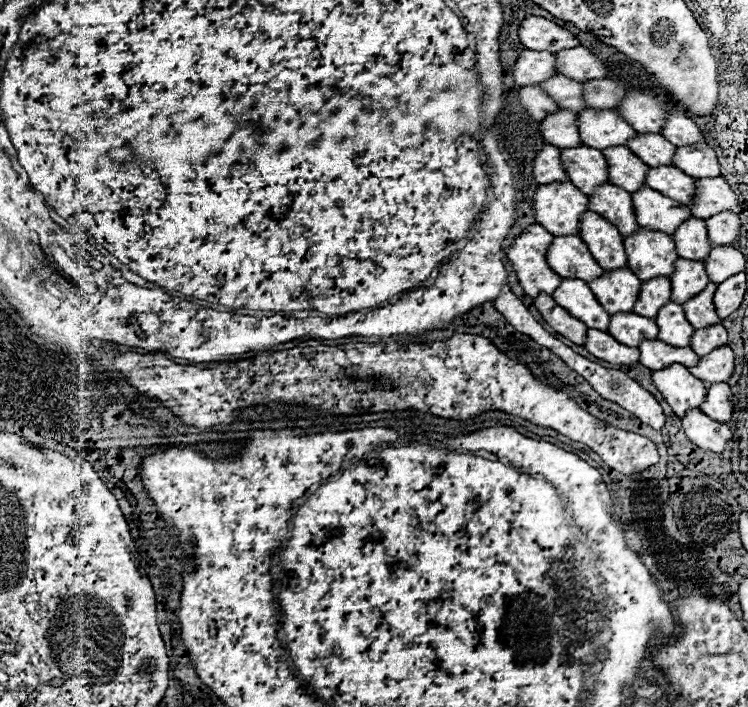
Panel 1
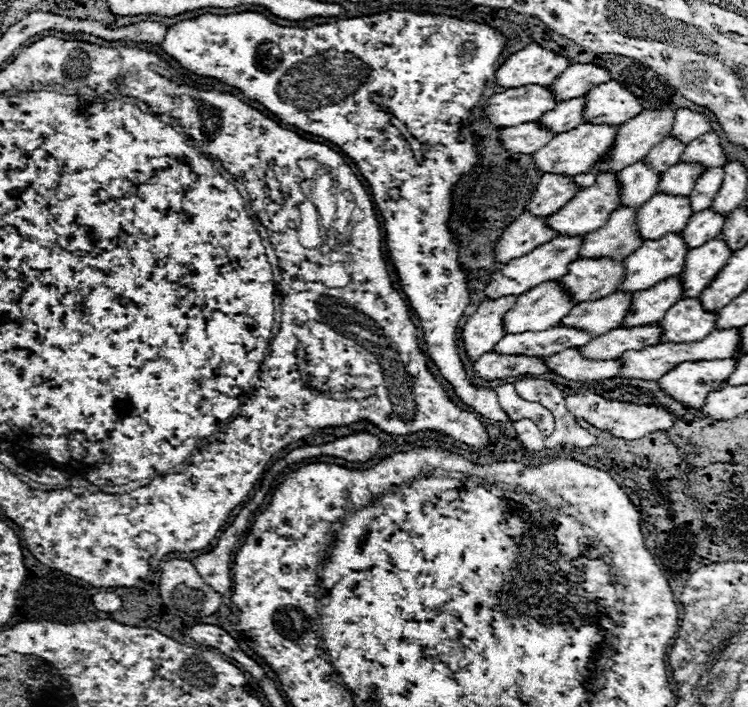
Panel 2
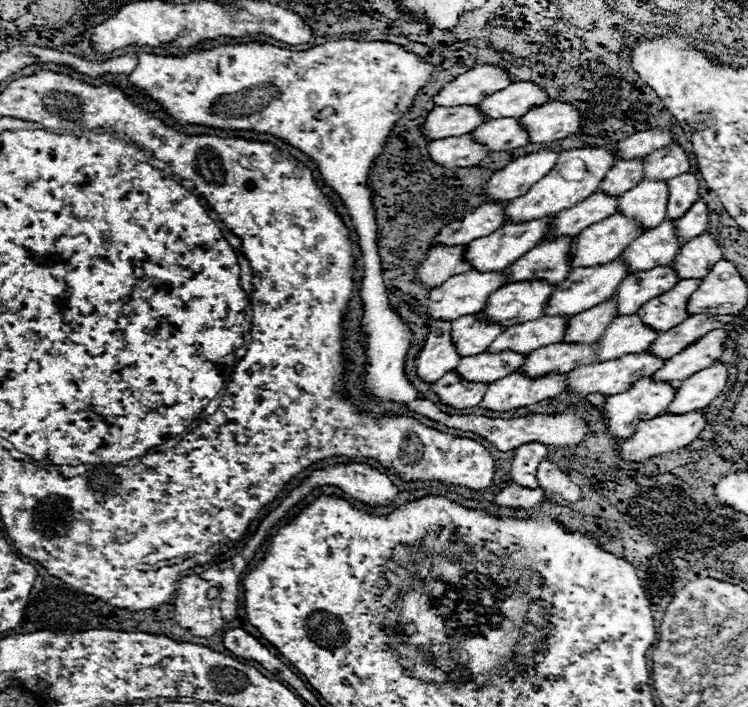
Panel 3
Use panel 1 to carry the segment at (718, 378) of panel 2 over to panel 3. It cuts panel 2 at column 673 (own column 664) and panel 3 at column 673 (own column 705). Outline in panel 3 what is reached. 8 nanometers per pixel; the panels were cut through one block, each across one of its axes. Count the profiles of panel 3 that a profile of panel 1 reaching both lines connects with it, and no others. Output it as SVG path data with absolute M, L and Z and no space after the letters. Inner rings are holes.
M642 378L632 390L614 394L604 404L604 418L608 428L618 438L634 434L636 426L662 414L674 400L676 386L672 382L656 382Z

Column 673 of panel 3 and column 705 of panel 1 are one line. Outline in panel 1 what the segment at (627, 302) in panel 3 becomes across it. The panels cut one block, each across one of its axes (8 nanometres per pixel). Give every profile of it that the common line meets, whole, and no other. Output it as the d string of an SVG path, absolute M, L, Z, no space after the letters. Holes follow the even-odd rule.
M676 260L676 272L670 276L672 282L672 300L682 304L694 298L698 290L704 290L710 284L710 278L704 270L704 262L692 260Z

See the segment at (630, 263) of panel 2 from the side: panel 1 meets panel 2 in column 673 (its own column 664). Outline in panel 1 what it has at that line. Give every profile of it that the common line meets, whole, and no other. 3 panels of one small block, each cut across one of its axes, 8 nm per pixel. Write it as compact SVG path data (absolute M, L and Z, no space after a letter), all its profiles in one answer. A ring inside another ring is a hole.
M640 230L634 236L624 238L624 248L628 254L628 268L640 280L674 274L674 262L678 260L678 254L676 244L668 234Z

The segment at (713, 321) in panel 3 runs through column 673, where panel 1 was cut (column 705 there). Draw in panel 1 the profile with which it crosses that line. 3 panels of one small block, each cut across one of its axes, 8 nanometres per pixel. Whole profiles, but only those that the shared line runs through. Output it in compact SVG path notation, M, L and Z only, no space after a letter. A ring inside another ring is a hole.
M708 326L702 330L696 330L690 342L690 348L698 354L698 356L706 356L710 354L710 350L716 350L718 346L726 346L728 344L728 334L724 326Z

